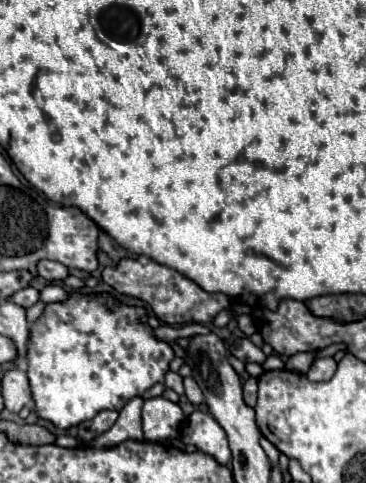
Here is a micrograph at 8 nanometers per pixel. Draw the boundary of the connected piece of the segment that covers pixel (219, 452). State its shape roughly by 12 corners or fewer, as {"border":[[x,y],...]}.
{"border":[[210,413],[186,419],[182,441],[218,463],[230,461],[224,429]]}

